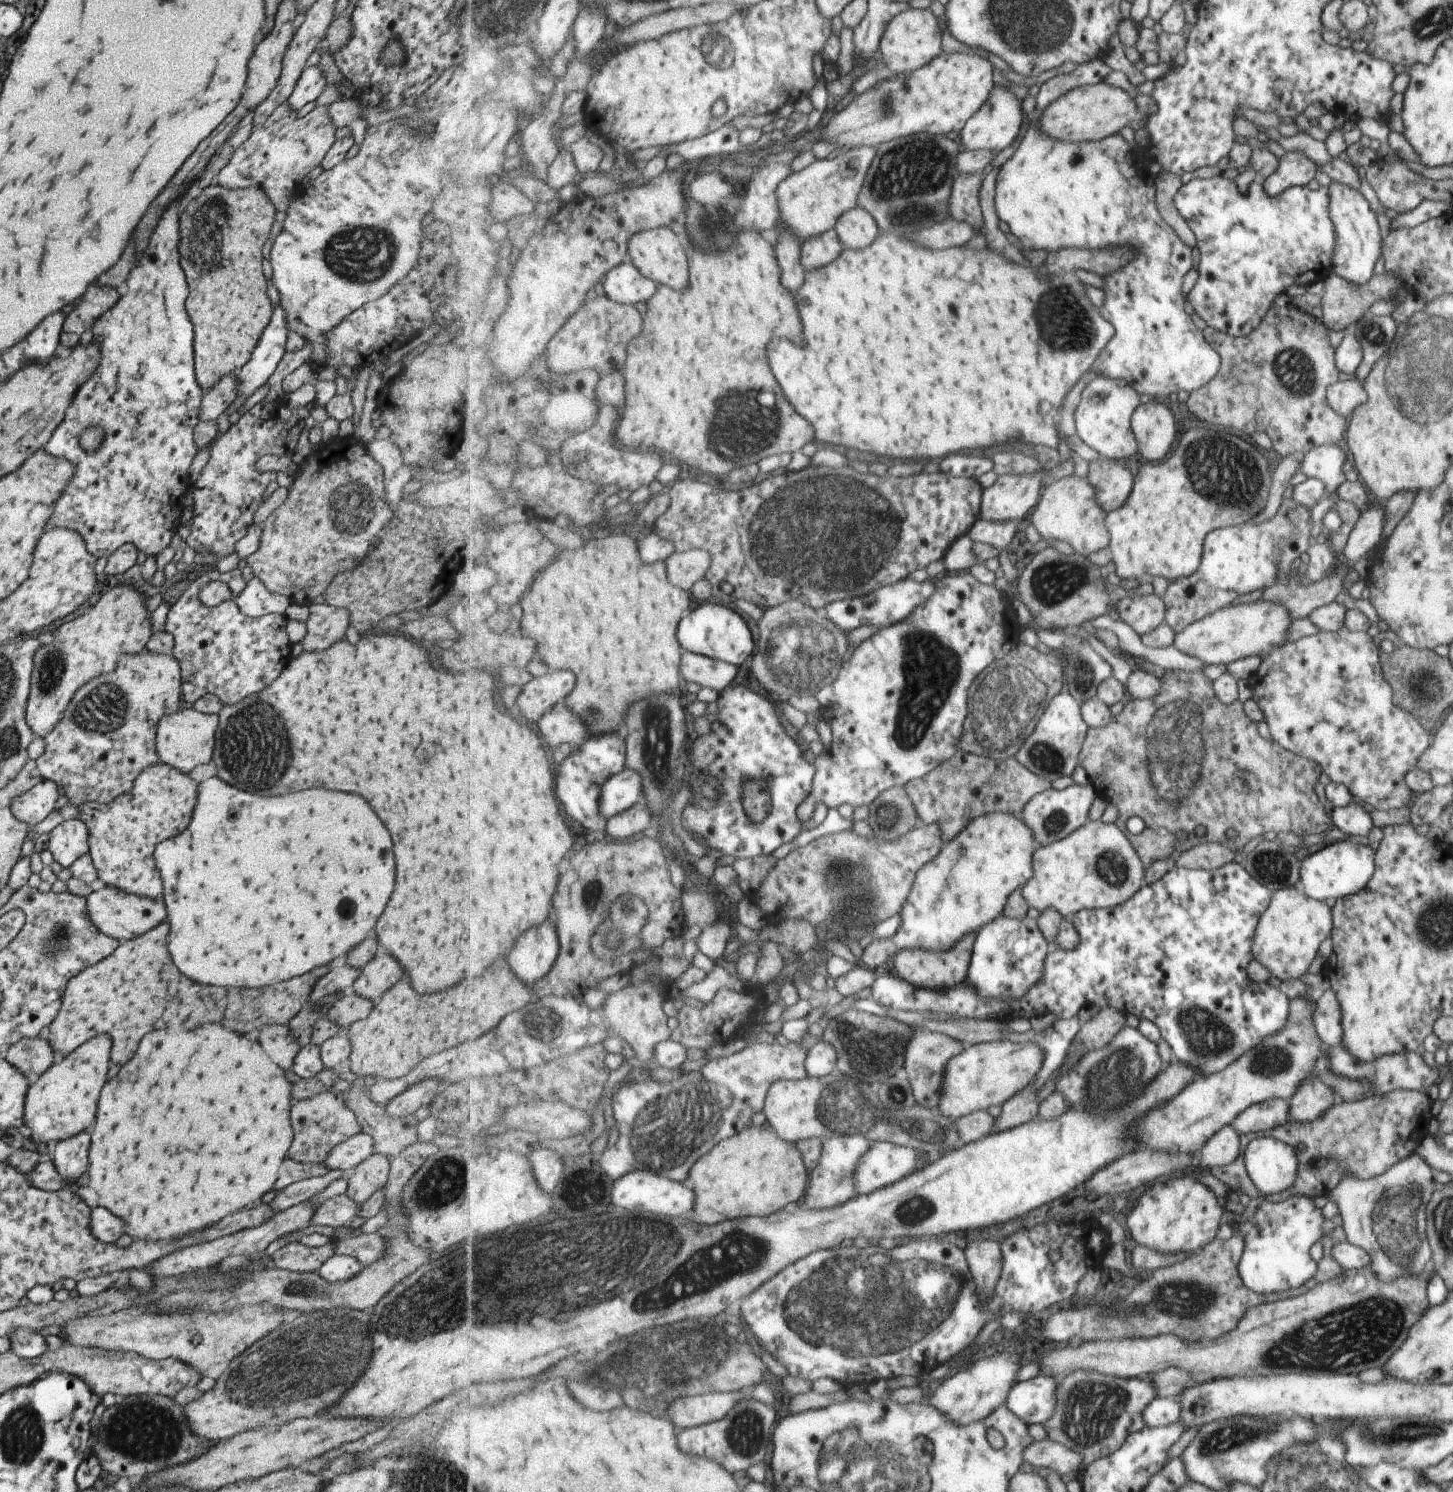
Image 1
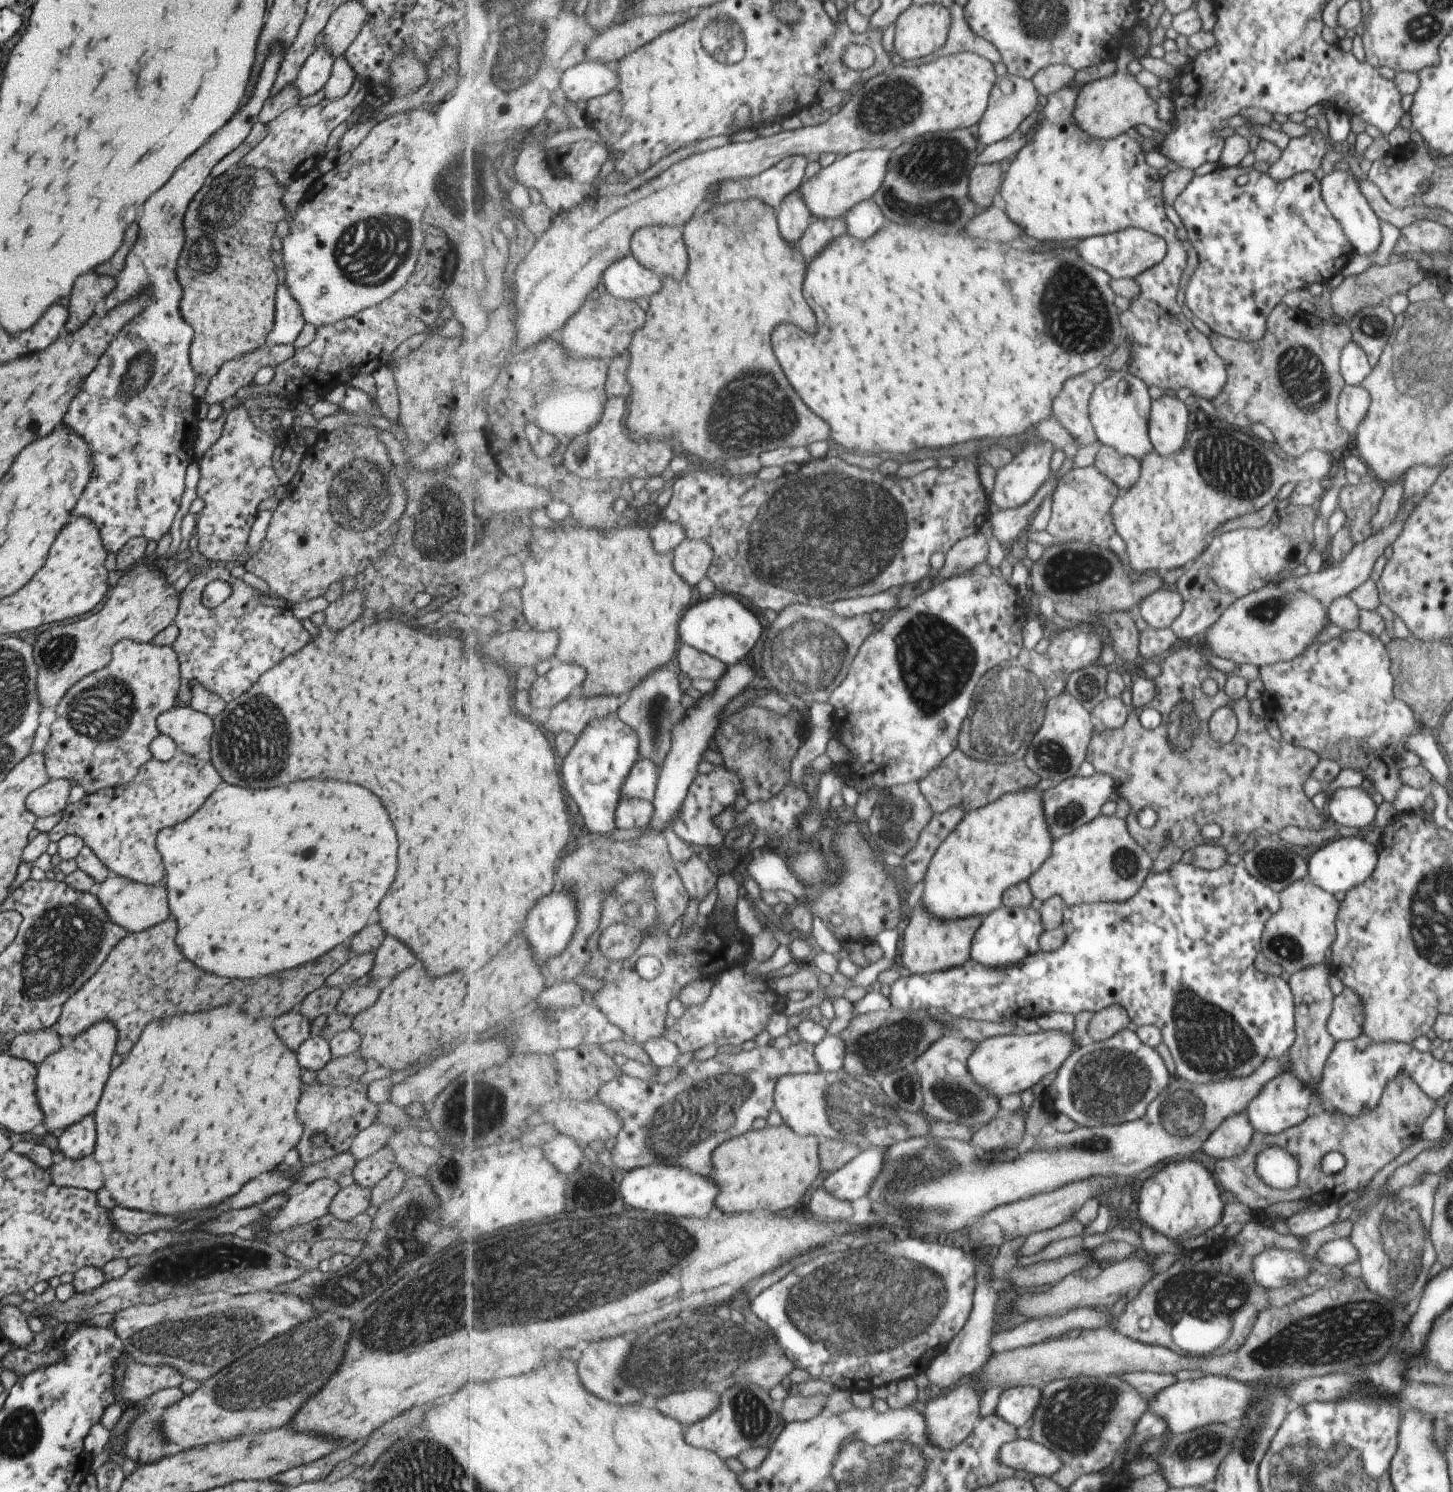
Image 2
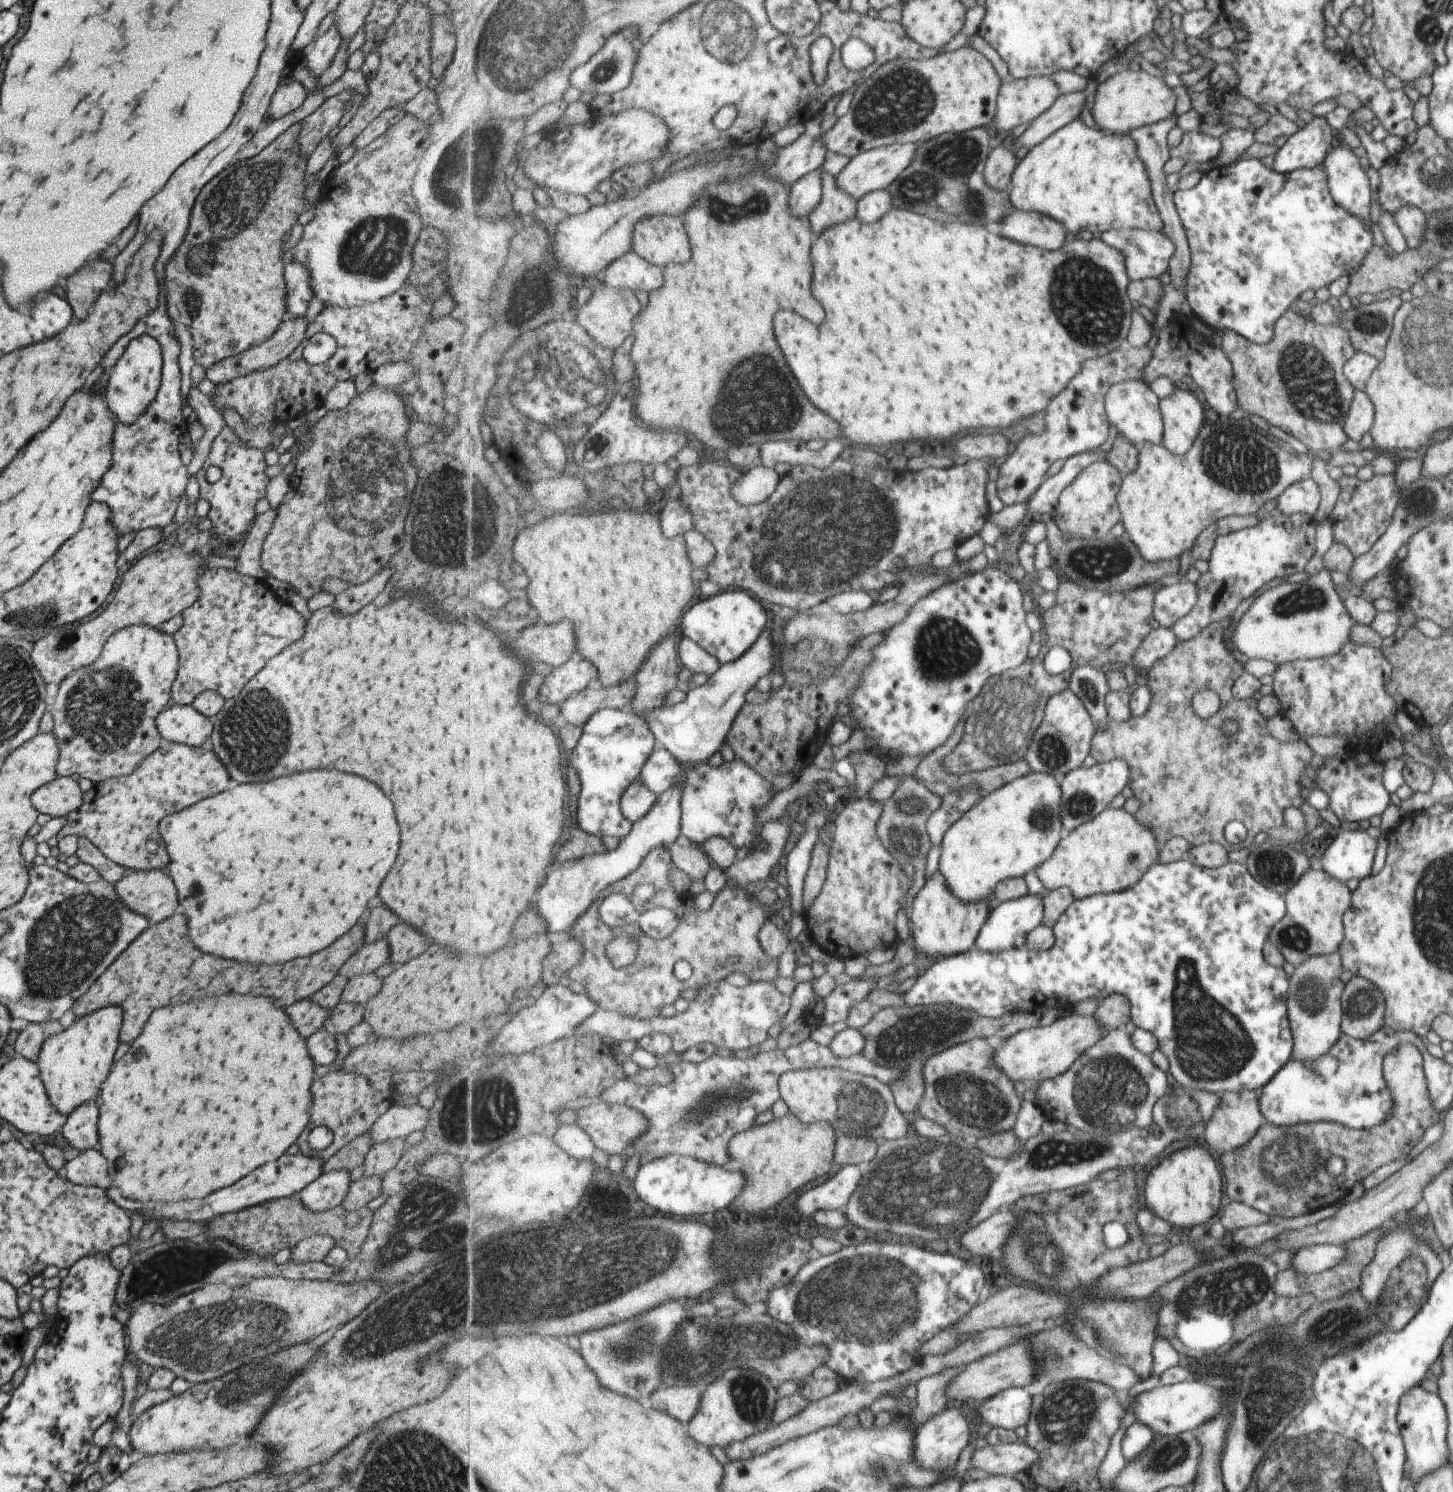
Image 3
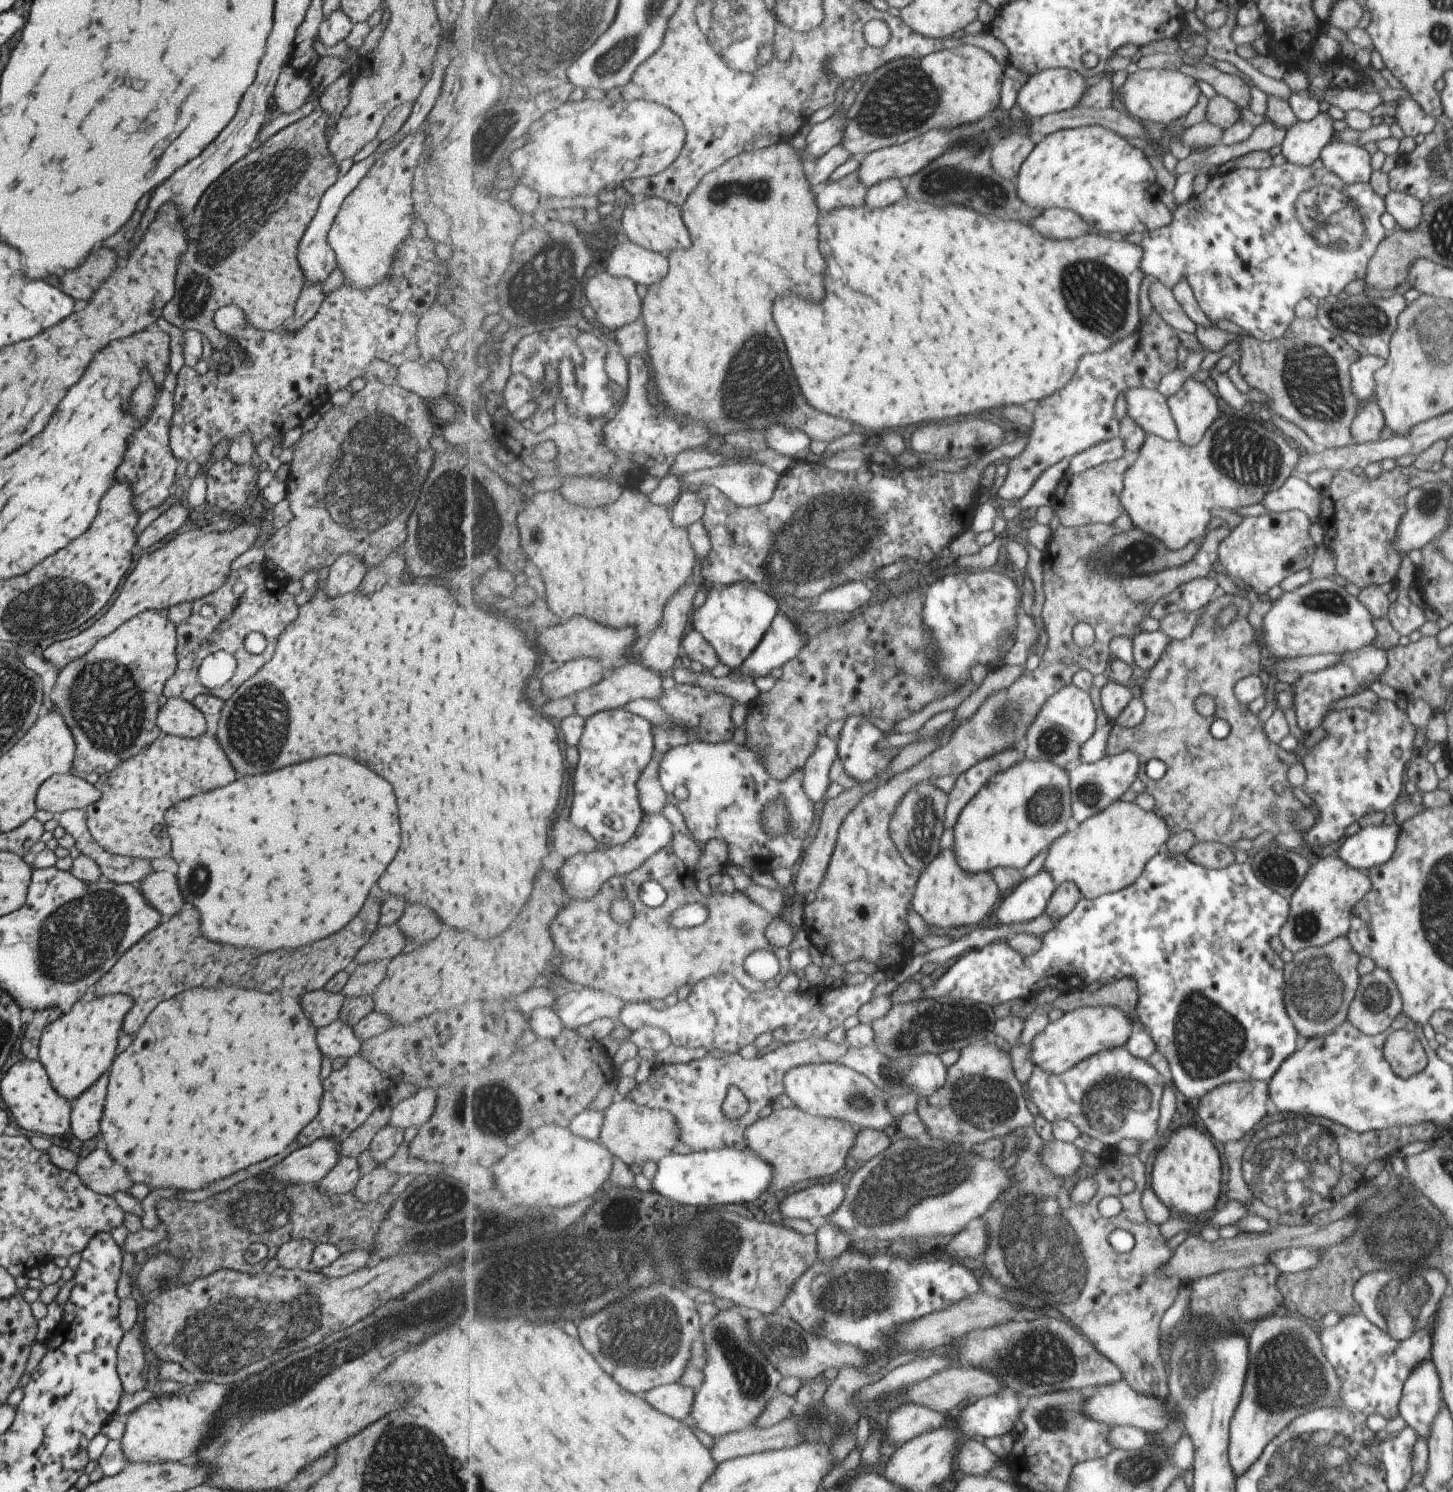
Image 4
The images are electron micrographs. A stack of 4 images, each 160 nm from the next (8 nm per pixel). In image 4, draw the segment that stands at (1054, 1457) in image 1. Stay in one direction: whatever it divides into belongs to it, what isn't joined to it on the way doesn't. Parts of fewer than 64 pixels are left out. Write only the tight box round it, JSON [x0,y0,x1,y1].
[957,1438,1001,1475]

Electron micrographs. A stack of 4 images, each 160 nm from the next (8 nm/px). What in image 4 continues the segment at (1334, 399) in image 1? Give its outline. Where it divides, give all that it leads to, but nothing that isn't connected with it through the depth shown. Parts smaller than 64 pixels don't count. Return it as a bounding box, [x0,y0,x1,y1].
[1352,402,1385,443]

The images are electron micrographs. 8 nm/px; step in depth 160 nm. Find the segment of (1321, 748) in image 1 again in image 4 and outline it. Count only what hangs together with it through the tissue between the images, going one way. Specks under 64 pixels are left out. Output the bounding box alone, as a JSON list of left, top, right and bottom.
[1292,644,1389,735]

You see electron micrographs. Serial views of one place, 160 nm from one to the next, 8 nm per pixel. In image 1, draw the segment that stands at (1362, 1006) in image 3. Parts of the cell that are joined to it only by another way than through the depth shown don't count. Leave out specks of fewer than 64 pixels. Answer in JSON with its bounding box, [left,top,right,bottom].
[1312,990,1341,1048]

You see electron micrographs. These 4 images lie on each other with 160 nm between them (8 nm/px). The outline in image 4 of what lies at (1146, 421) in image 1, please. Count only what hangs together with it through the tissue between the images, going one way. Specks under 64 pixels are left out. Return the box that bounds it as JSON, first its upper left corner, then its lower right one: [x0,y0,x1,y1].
[1167,374,1219,446]

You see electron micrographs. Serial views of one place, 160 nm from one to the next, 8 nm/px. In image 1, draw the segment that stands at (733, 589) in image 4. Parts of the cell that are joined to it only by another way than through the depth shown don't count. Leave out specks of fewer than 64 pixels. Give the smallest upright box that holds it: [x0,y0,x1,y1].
[678,599,755,666]

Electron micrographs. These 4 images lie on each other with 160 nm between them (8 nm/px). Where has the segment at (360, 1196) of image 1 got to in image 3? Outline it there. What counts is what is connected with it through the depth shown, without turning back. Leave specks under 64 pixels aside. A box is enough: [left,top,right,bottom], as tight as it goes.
[363,1139,405,1175]

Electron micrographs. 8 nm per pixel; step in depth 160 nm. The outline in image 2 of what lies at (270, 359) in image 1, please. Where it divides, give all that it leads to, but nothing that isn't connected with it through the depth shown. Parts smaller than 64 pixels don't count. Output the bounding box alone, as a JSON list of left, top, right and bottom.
[264,285,304,347]

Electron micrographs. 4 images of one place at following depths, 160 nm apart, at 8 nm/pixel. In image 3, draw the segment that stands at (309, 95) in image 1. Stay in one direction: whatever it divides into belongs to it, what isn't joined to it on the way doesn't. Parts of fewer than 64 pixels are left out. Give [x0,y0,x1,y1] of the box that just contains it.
[303,25,341,77]

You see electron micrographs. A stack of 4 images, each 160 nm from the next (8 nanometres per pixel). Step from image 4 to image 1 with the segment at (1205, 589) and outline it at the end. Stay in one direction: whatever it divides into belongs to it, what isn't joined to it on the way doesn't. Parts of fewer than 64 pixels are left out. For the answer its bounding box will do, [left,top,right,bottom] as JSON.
[1117,593,1165,636]

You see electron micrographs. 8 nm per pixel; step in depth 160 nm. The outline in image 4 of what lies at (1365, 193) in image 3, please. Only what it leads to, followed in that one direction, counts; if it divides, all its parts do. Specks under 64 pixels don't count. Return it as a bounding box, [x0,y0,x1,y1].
[1319,139,1369,184]

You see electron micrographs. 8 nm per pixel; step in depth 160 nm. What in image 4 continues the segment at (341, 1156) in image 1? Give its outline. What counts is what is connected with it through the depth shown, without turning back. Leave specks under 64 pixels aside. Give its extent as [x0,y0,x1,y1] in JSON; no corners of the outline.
[387,1087,436,1130]

